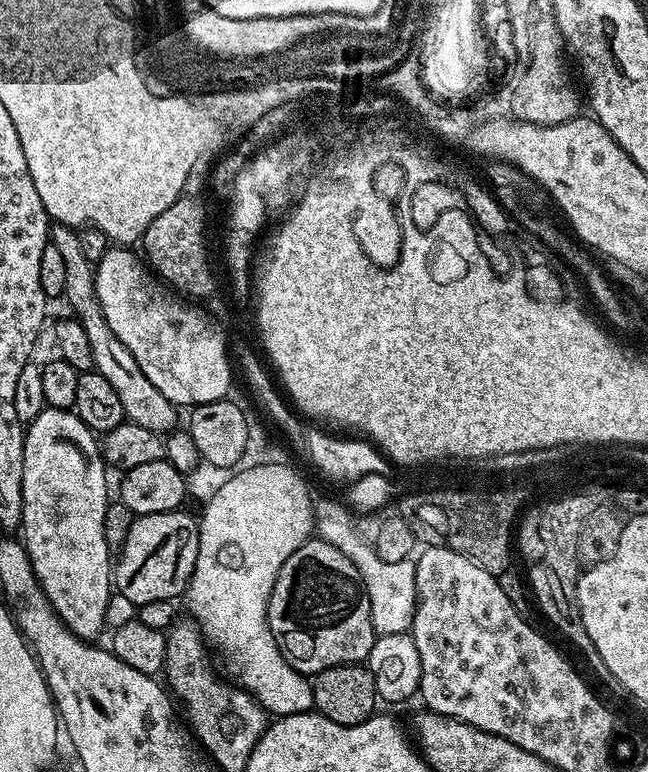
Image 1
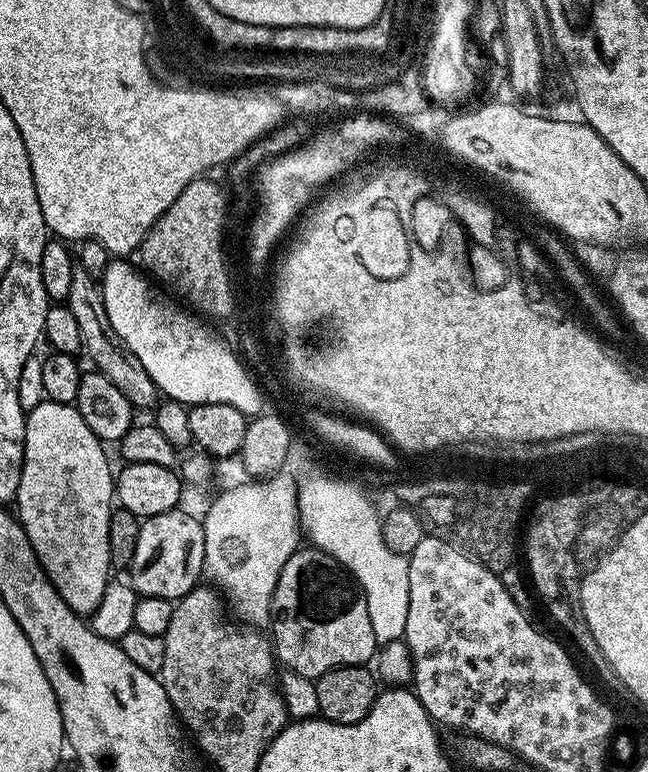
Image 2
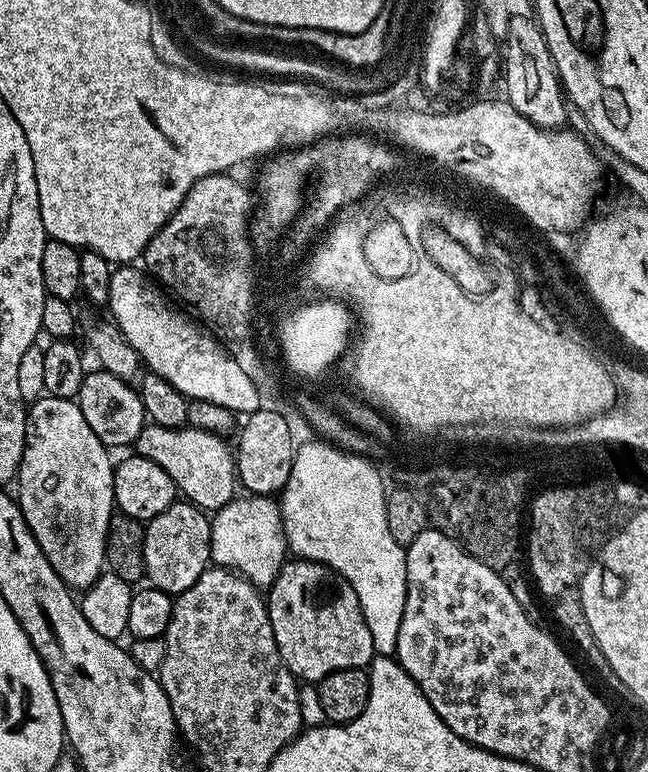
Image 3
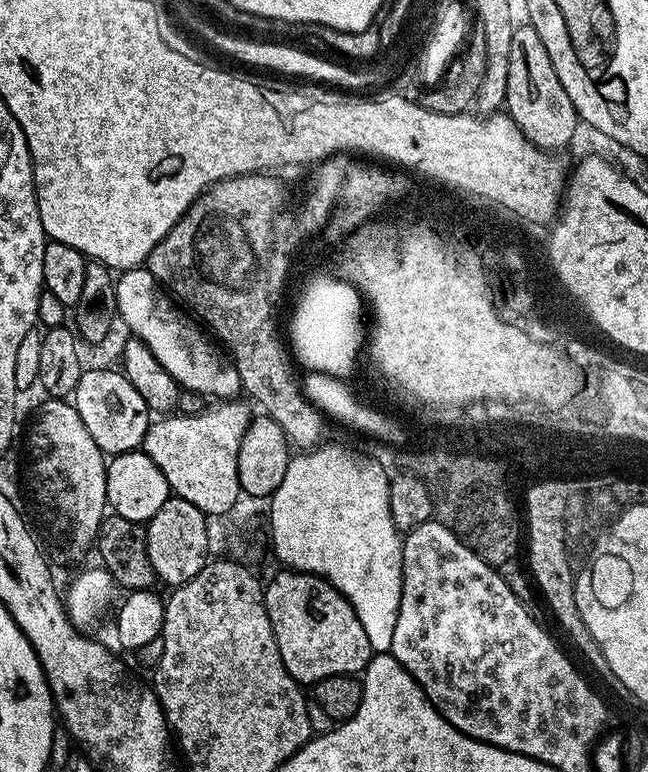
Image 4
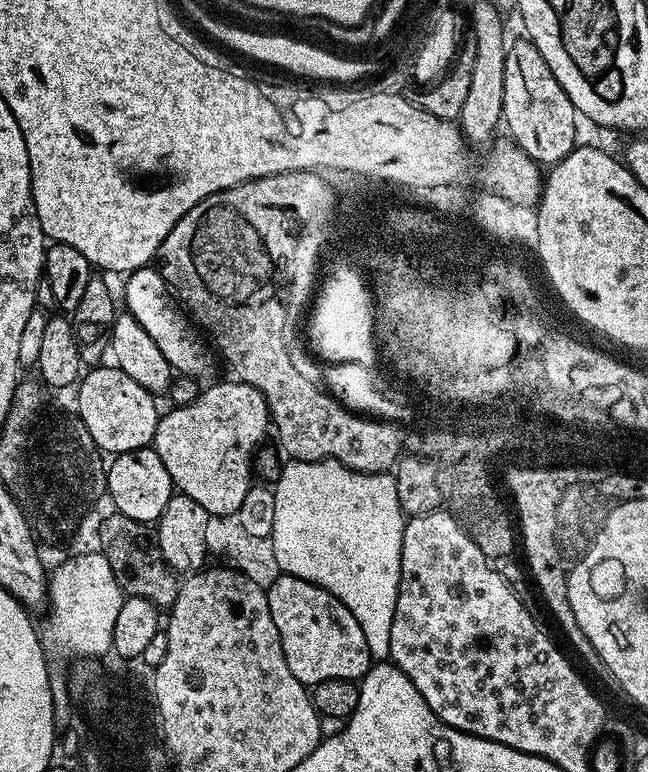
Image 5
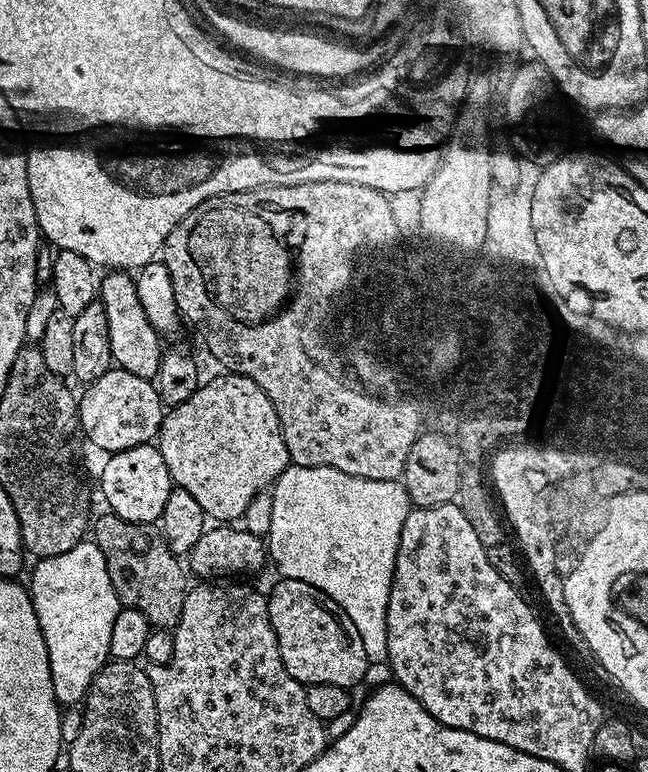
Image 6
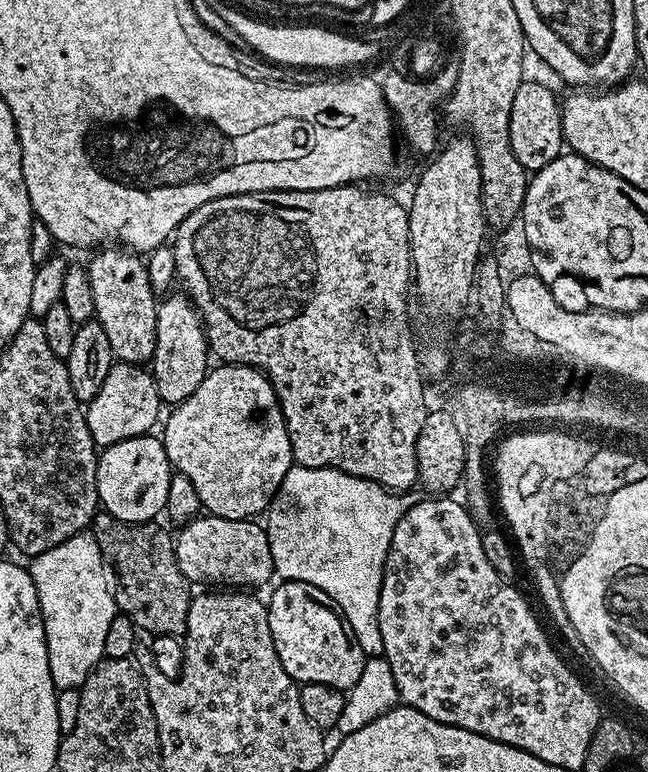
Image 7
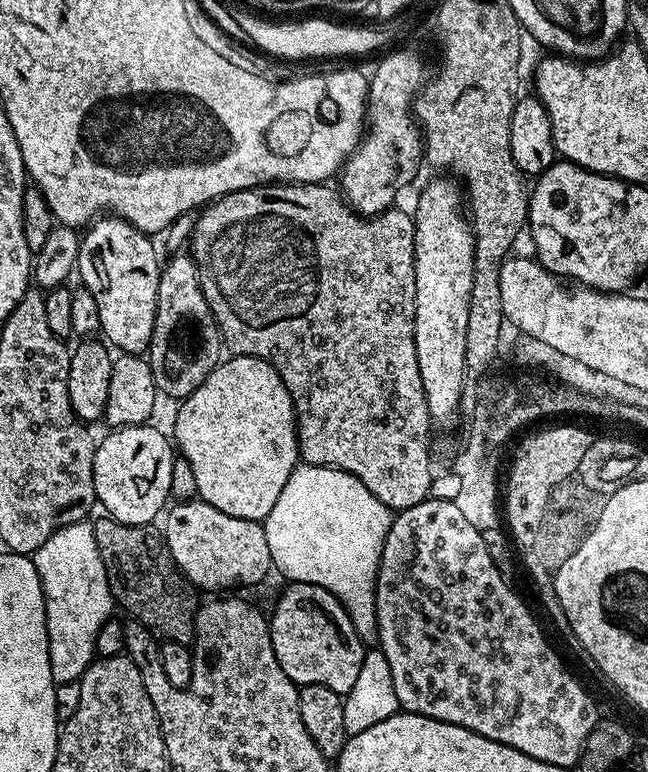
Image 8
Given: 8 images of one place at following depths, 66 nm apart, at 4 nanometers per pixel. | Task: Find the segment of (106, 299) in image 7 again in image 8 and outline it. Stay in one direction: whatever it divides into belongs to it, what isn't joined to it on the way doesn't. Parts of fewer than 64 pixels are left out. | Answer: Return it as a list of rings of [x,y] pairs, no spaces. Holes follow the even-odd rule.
[[[115,214],[91,221],[79,239],[80,253],[77,254],[76,264],[78,277],[80,276],[79,283],[88,288],[90,294],[94,294],[94,302],[98,302],[98,318],[103,339],[120,354],[139,356],[147,353],[154,330],[156,291],[162,267],[162,260],[156,257],[155,246],[148,241],[151,239]]]

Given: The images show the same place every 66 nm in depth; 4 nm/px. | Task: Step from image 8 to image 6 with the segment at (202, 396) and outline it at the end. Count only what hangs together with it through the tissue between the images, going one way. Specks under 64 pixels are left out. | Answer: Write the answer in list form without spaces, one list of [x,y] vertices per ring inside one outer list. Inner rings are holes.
[[[223,375],[205,379],[186,402],[165,415],[158,433],[158,447],[173,485],[192,495],[198,506],[202,506],[205,517],[212,519],[213,516],[216,522],[236,522],[234,520],[245,515],[257,494],[275,485],[276,479],[289,468],[290,461],[278,414],[274,414],[274,406],[262,386],[245,376]]]

